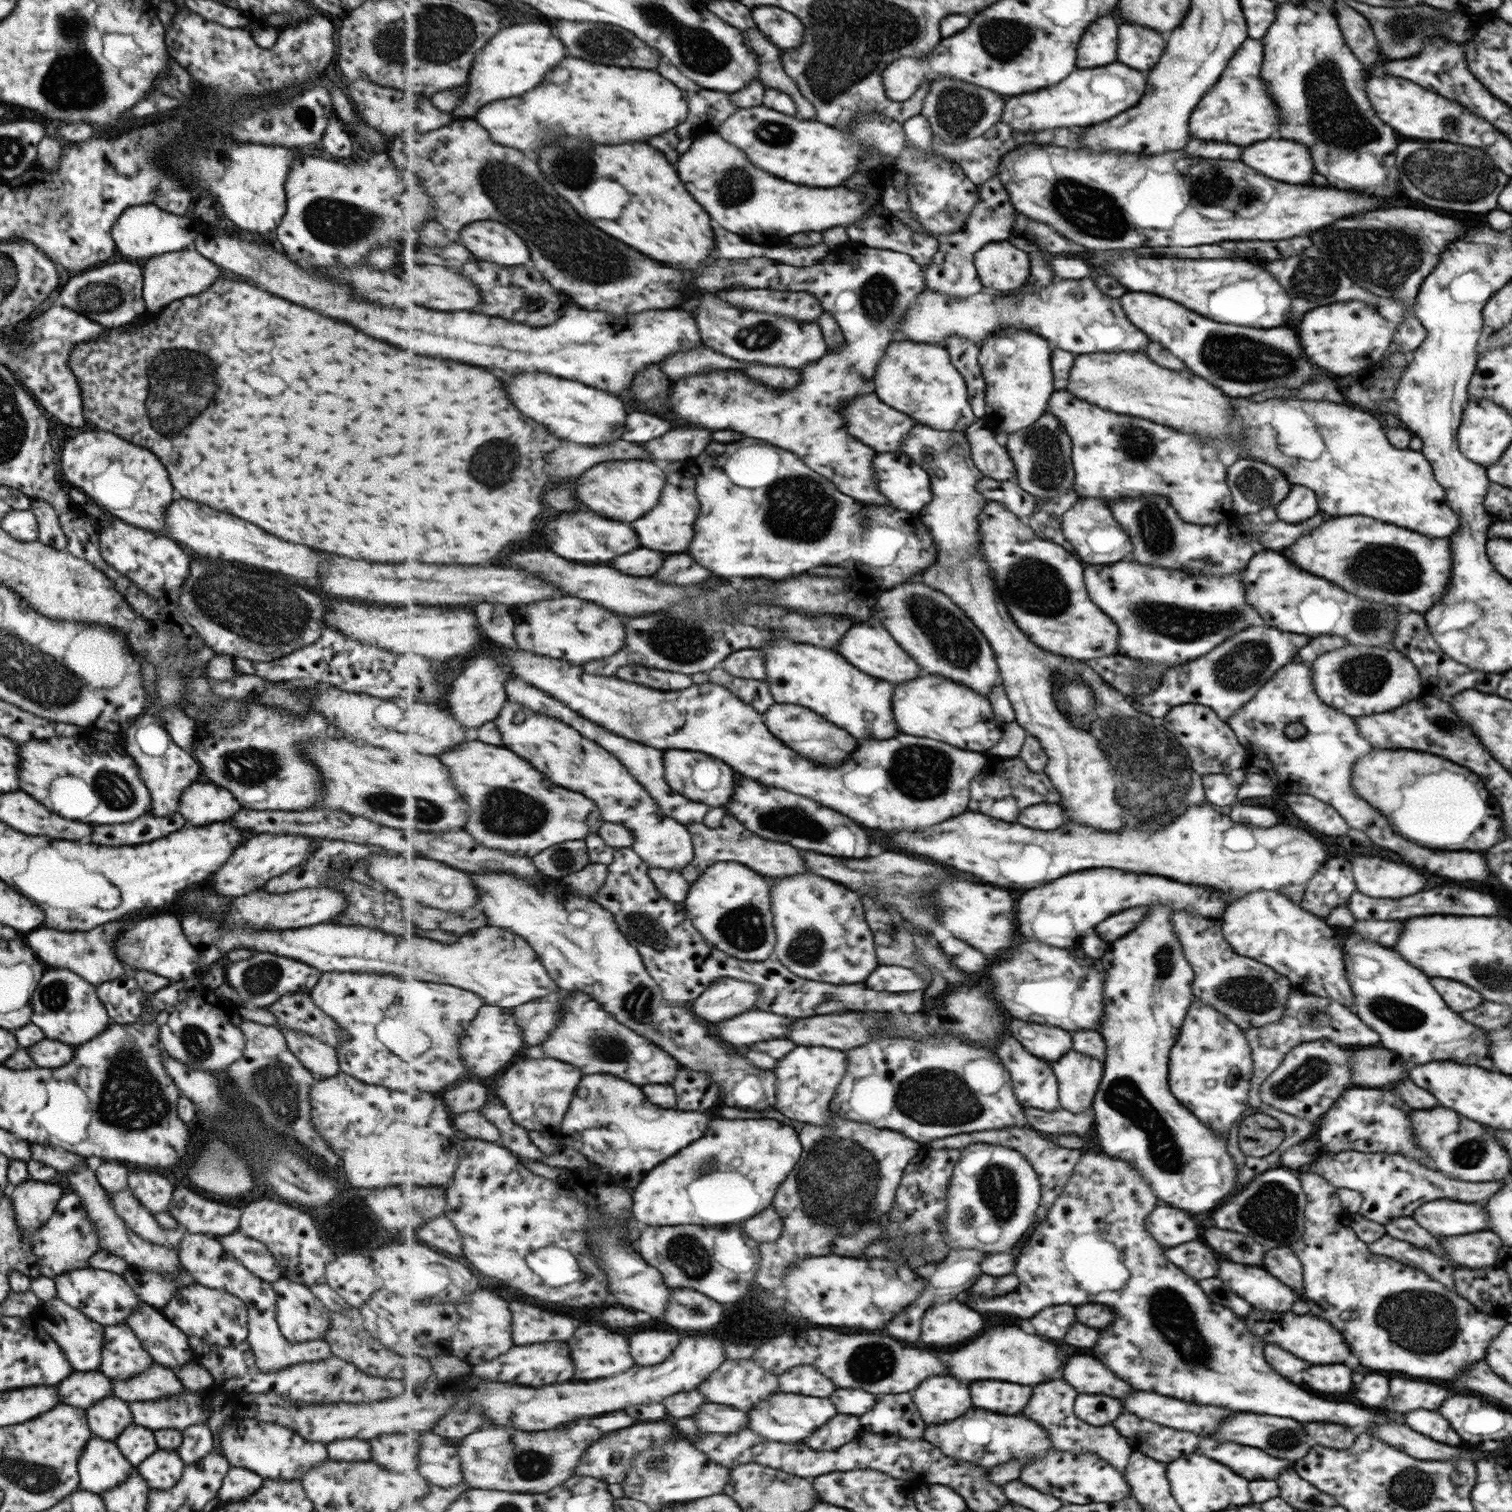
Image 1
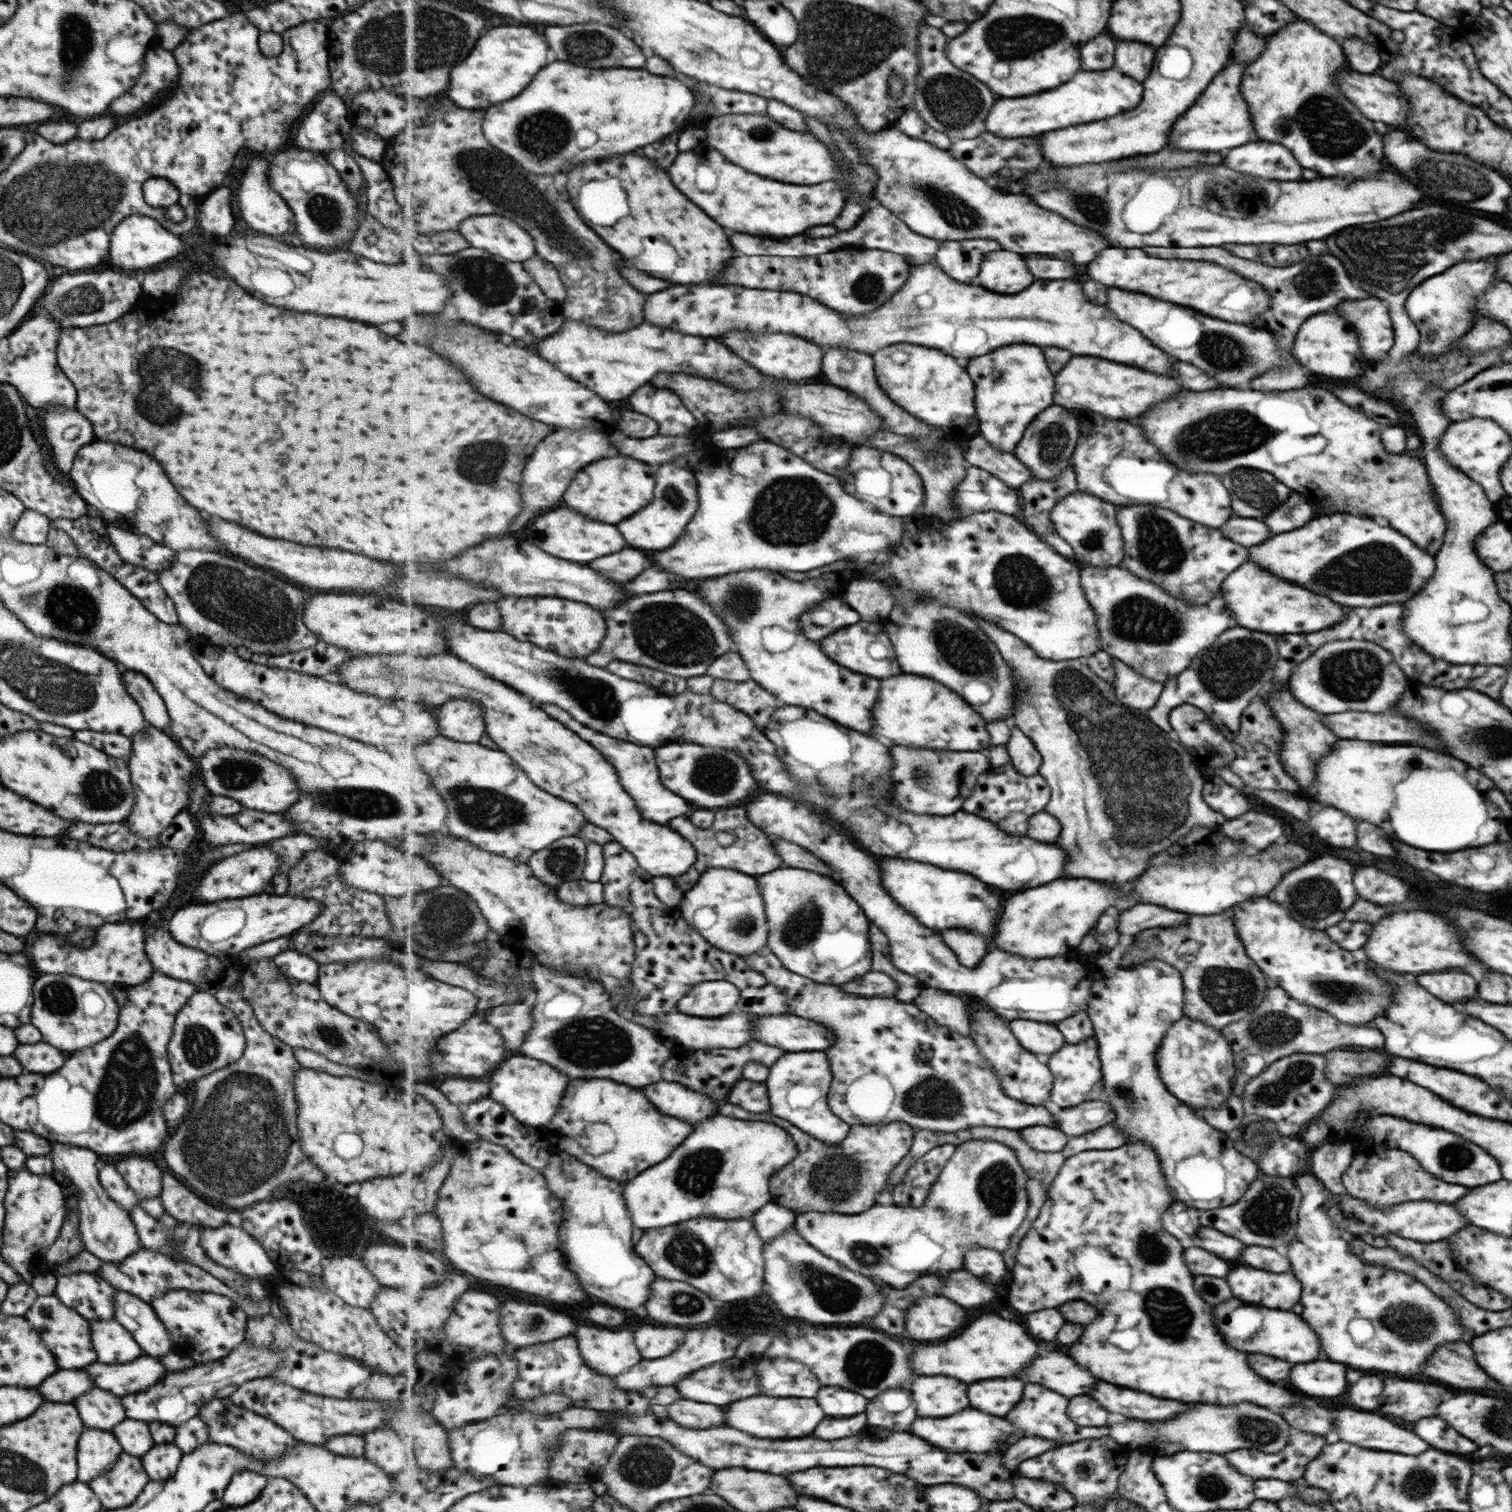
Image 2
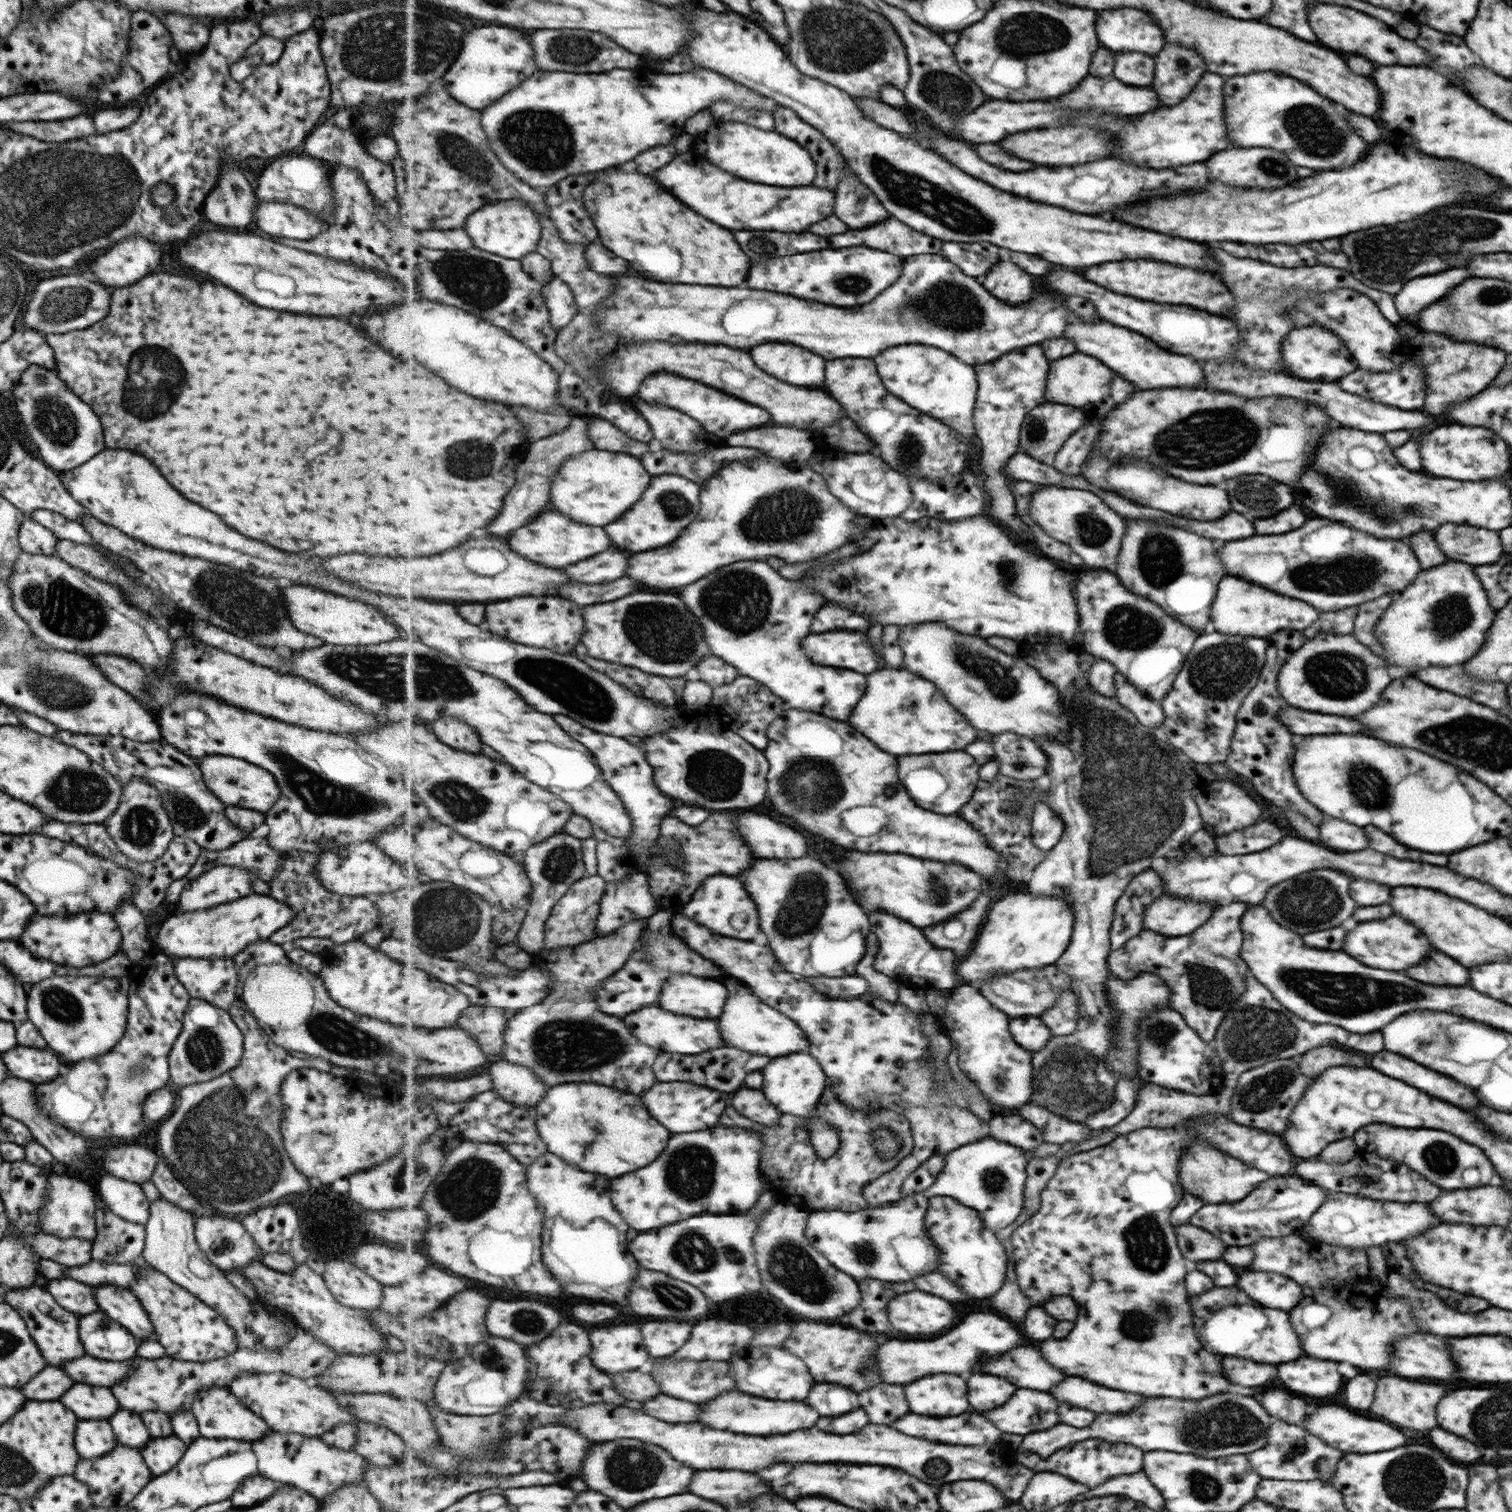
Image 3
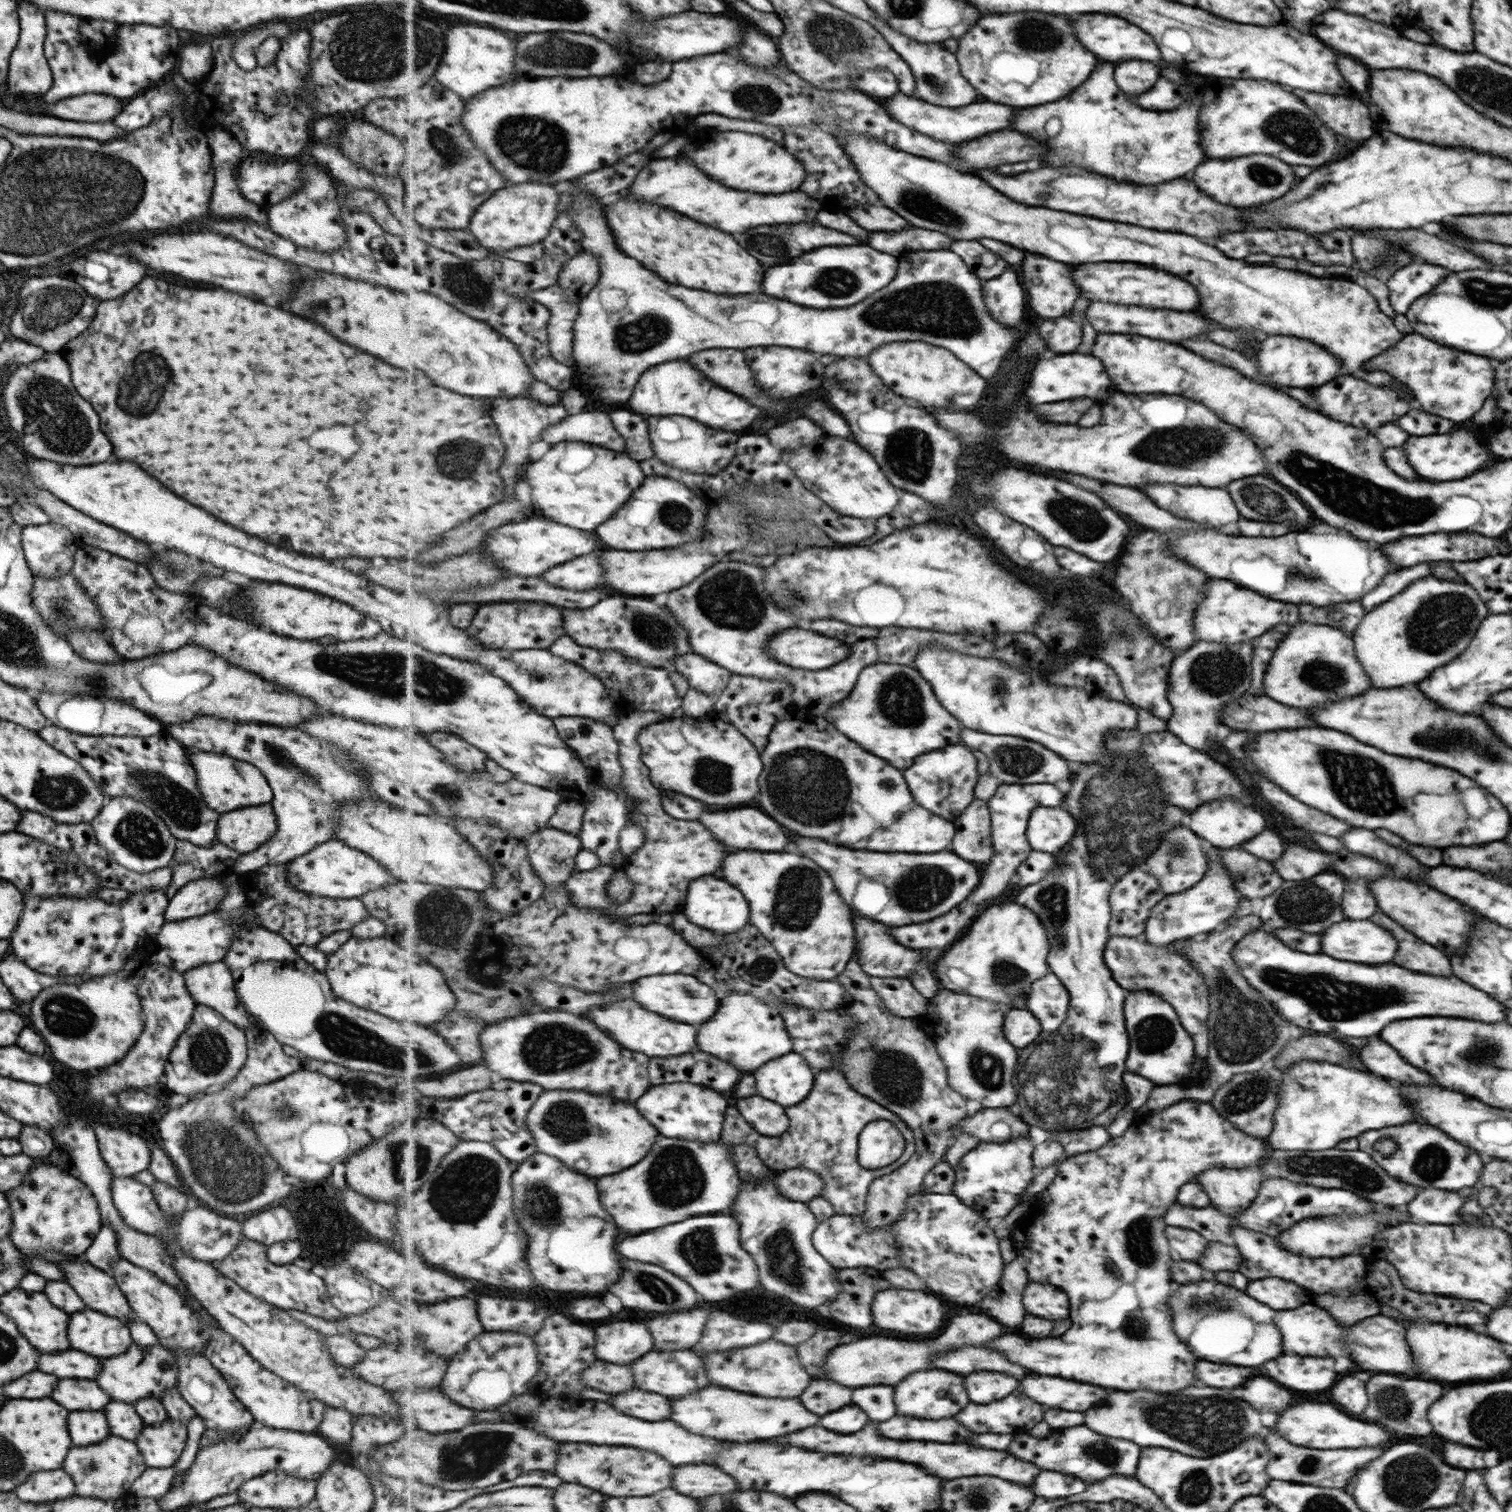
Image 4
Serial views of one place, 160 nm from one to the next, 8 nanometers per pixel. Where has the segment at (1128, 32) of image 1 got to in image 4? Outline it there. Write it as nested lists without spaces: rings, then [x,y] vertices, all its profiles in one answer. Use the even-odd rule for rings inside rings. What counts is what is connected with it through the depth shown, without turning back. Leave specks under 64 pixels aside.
[[[1129,60],[1117,66],[1117,88],[1129,96],[1139,96],[1153,86],[1157,76],[1159,72],[1153,64],[1143,60]]]

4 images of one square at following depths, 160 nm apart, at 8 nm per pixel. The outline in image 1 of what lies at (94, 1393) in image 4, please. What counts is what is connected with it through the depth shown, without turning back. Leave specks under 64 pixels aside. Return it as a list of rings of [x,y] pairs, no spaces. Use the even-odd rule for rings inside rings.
[[[107,1396],[105,1400],[97,1400],[97,1404],[91,1404],[85,1410],[85,1416],[91,1434],[103,1440],[114,1441],[125,1426],[133,1423],[127,1403],[113,1396]]]

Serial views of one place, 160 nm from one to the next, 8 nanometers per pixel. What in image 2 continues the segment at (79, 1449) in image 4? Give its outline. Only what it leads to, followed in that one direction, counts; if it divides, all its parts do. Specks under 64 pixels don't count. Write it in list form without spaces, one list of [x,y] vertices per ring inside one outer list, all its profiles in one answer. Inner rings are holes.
[[[121,1453],[117,1460],[99,1476],[88,1482],[88,1487],[103,1509],[123,1508],[132,1504],[148,1481],[140,1457]]]

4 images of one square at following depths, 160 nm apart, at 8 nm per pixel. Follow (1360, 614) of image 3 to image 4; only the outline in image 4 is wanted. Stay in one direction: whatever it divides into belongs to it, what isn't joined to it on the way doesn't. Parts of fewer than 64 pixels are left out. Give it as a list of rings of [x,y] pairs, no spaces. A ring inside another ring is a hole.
[[[1417,563],[1413,566],[1397,568],[1396,571],[1387,574],[1377,588],[1373,588],[1372,591],[1359,598],[1360,605],[1365,613],[1369,612],[1374,606],[1399,594],[1408,584],[1431,574],[1432,566],[1429,563]]]

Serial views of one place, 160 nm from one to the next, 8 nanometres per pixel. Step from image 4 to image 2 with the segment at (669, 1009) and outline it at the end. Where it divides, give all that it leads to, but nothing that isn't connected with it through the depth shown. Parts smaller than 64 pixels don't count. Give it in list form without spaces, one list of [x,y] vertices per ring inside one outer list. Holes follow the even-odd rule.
[[[726,980],[703,981],[693,986],[679,1002],[677,1010],[701,1018],[730,1015],[739,1003],[739,987]]]

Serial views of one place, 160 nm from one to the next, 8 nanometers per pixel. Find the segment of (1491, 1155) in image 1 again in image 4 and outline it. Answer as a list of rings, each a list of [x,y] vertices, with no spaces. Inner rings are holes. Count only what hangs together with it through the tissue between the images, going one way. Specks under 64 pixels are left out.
[[[1409,1122],[1409,1124],[1401,1124],[1401,1126],[1365,1131],[1356,1140],[1358,1149],[1368,1153],[1373,1160],[1377,1160],[1377,1164],[1381,1164],[1385,1173],[1403,1183],[1420,1188],[1429,1186],[1445,1191],[1468,1191],[1480,1179],[1484,1166],[1479,1154],[1473,1149],[1457,1143],[1441,1130],[1424,1123]],[[1381,1140],[1391,1140],[1395,1144],[1396,1150],[1393,1154],[1383,1156],[1384,1153],[1376,1152],[1375,1145]]]

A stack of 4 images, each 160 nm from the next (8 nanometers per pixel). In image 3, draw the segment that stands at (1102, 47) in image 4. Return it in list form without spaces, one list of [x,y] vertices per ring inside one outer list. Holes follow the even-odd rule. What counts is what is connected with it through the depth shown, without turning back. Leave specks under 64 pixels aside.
[[[1119,8],[1097,12],[1097,40],[1111,52],[1157,54],[1163,47],[1164,32],[1142,10]]]

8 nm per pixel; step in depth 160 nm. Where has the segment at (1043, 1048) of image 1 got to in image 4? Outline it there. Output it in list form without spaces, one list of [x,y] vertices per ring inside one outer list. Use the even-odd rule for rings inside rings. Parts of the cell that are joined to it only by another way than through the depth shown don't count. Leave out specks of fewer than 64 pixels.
[[[1007,1009],[1004,1033],[1013,1046],[1028,1053],[1033,1050],[1041,1032],[1043,1028],[1040,1020],[1029,1009]]]

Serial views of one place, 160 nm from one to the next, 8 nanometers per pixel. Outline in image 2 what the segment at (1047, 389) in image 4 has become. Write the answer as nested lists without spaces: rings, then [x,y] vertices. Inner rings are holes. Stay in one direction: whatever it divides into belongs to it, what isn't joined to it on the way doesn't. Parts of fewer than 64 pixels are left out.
[[[1071,355],[1069,364],[1057,376],[1057,405],[1071,408],[1089,408],[1091,412],[1111,419],[1132,419],[1142,415],[1157,403],[1172,399],[1185,389],[1179,380],[1166,374],[1153,374],[1127,363],[1117,363],[1094,355]]]

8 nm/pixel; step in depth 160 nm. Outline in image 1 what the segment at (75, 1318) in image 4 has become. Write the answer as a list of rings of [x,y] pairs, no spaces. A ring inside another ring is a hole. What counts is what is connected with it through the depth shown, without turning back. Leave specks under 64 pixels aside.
[[[124,1322],[103,1326],[103,1330],[99,1370],[107,1378],[126,1379],[143,1372],[153,1363]]]

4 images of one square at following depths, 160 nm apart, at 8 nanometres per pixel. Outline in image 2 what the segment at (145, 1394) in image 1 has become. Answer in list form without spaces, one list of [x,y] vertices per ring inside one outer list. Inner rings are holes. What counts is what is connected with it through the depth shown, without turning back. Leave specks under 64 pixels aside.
[[[141,1354],[127,1364],[117,1366],[93,1362],[91,1366],[85,1366],[83,1372],[87,1372],[87,1376],[97,1388],[103,1388],[115,1396],[123,1396],[129,1392],[145,1390],[161,1380],[167,1370],[157,1358]]]

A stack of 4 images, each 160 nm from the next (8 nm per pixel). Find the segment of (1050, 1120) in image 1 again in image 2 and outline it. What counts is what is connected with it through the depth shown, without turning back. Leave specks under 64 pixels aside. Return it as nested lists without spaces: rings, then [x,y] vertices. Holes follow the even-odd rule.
[[[1085,1101],[1070,1108],[1053,1108],[1057,1118],[1055,1126],[1069,1137],[1077,1137],[1092,1130],[1105,1127],[1115,1120],[1115,1112],[1107,1101]]]

